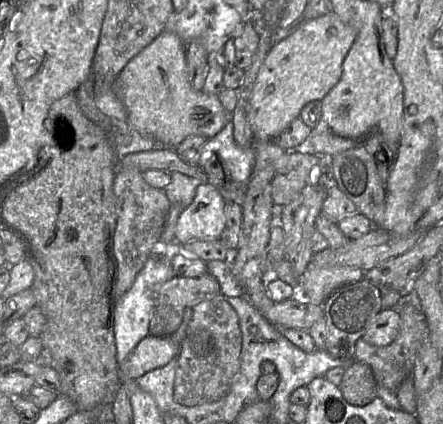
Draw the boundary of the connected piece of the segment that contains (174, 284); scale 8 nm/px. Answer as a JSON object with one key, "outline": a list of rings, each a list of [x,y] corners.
{"outline":[[[209,272],[199,277],[179,277],[158,283],[152,287],[153,312],[149,323],[149,335],[169,336],[176,332],[184,316],[184,311],[199,302],[210,299],[221,293],[216,278]]]}

